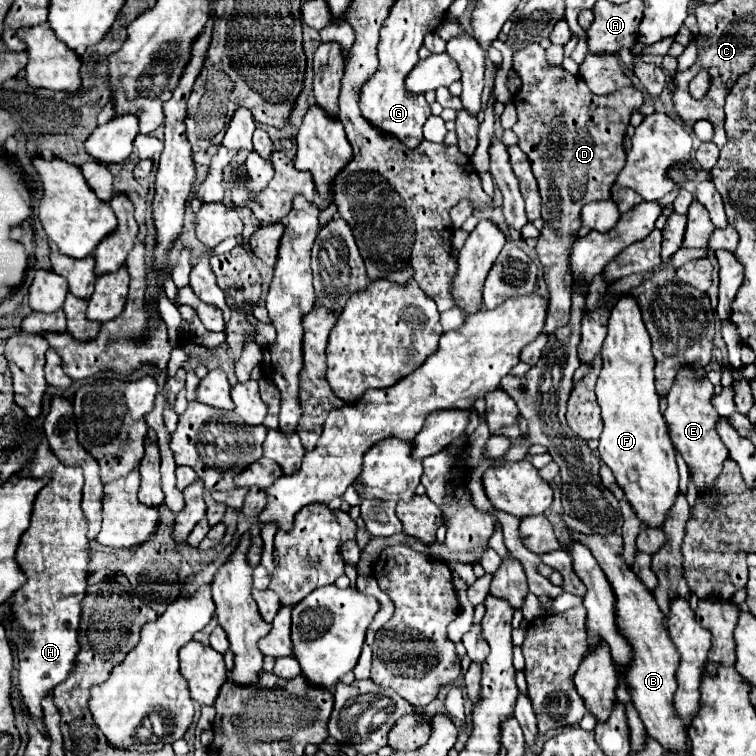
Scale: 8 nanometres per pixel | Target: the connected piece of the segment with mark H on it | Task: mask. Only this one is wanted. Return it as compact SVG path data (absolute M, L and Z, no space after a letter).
M40 432L40 444L34 456L26 462L30 476L46 476L52 472L52 480L38 492L32 508L32 524L22 534L16 562L26 576L26 584L12 594L14 614L10 618L10 640L18 648L18 686L28 712L40 726L42 698L54 690L56 684L64 682L74 666L78 652L78 624L80 624L80 602L86 592L88 572L88 538L86 518L80 508L84 476L82 468L64 464L50 450L46 434Z

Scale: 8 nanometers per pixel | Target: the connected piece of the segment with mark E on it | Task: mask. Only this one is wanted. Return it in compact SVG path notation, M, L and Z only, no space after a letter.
M684 364L678 370L678 376L668 392L668 408L664 412L666 424L670 428L670 436L674 446L680 450L684 456L692 478L696 482L696 488L702 490L714 490L716 478L722 470L722 462L728 458L728 450L722 444L720 436L716 434L716 420L718 412L710 404L710 396L714 394L714 386L710 384L708 378L698 378L696 370L688 364Z

